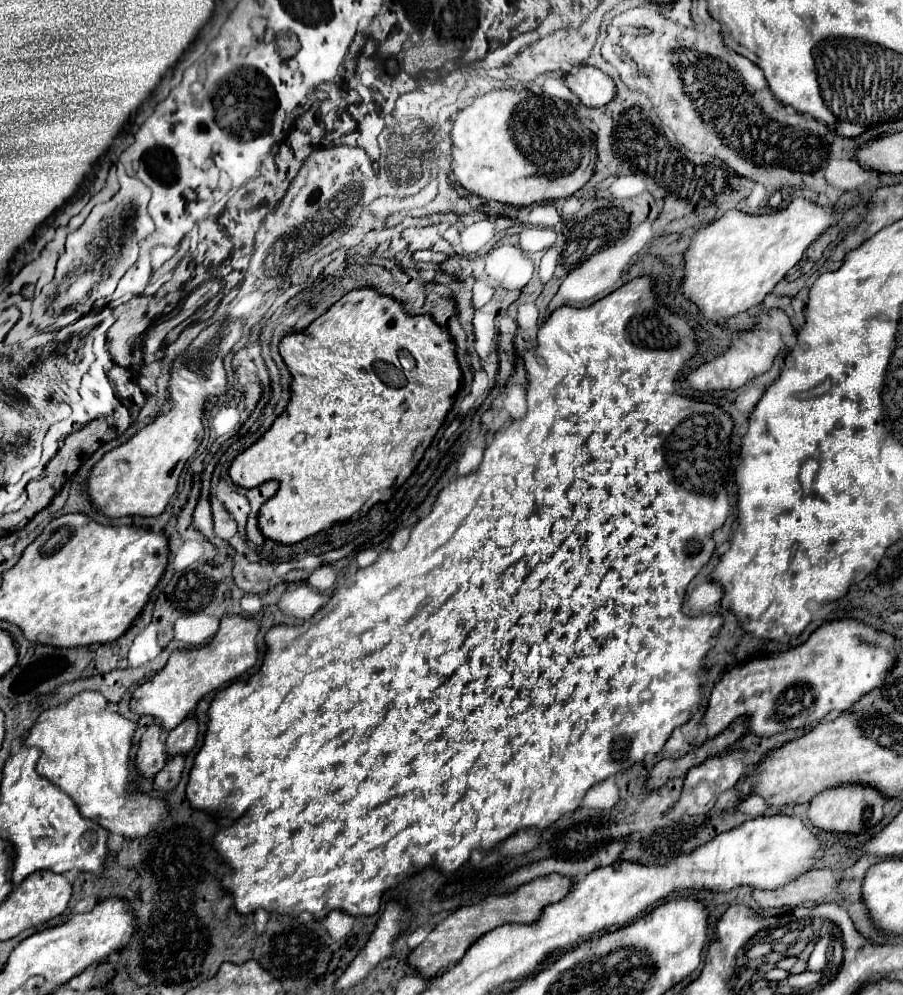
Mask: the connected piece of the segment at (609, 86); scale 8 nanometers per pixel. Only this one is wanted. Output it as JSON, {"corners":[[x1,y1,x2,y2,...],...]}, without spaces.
{"corners":[[593,66,575,68,565,76,565,84,579,98,579,102,589,108,605,106,615,94,613,80]]}

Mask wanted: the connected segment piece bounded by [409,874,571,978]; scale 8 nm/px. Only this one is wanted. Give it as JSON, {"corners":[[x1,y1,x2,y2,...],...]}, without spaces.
{"corners":[[549,874,549,876,535,878,535,880,519,886,519,888,513,888,505,894,491,894,491,896,483,898,481,902,463,906,463,908,455,910,453,914,449,914,445,920,441,920,429,932,429,936,409,954,409,966,417,968,423,978,431,978,431,976,439,974,441,970,445,970,447,966,457,964,463,958,463,954,467,952,467,948,485,932,489,932,501,924,507,924,507,922,531,924,541,914,543,906,565,898,569,888,571,888,571,880,567,876]]}

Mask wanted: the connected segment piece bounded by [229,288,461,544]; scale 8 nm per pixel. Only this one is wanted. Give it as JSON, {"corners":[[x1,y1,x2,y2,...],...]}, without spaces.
{"corners":[[361,288,361,290,351,290,349,294,345,294,341,300,337,300,325,314,321,314,317,320,313,320,303,332,291,332,287,336,283,336,281,344,279,344,279,354,283,358,283,362,287,364,289,372,291,372,291,398,289,404,285,408,285,412,281,416,277,416,277,420,271,424,271,428,253,444,249,446,245,452,241,452,231,468,229,468,229,476,237,486,243,488,255,488,263,482,269,480,277,480,279,482,279,490,273,498,269,498,259,512,259,530,265,538,279,542,279,544,295,544,301,542,321,530,327,530,329,526,337,524,337,522,347,522,347,520,357,520,365,508,365,514,369,512,369,508,377,502,387,502,391,500,393,492,411,476,411,472,415,470,415,466,419,464,419,460,423,458,425,450,429,448,433,436,437,434,437,430,441,428,451,404,453,404,453,396,459,388,461,382,461,370,455,358,455,344,449,338,449,334,439,328,435,324,435,320,429,314,419,314,419,316,407,316,401,308,401,304,389,296,379,294,377,290,371,288]]}

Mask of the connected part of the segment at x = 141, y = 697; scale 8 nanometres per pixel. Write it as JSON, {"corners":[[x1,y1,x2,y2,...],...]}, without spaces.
{"corners":[[225,614,211,642,193,650,175,650,161,672,157,672,145,684,137,686,131,698,131,710,137,714,153,716,155,720,161,722,165,730,173,730,205,694,237,678,259,660,257,634,259,634,257,618]]}

